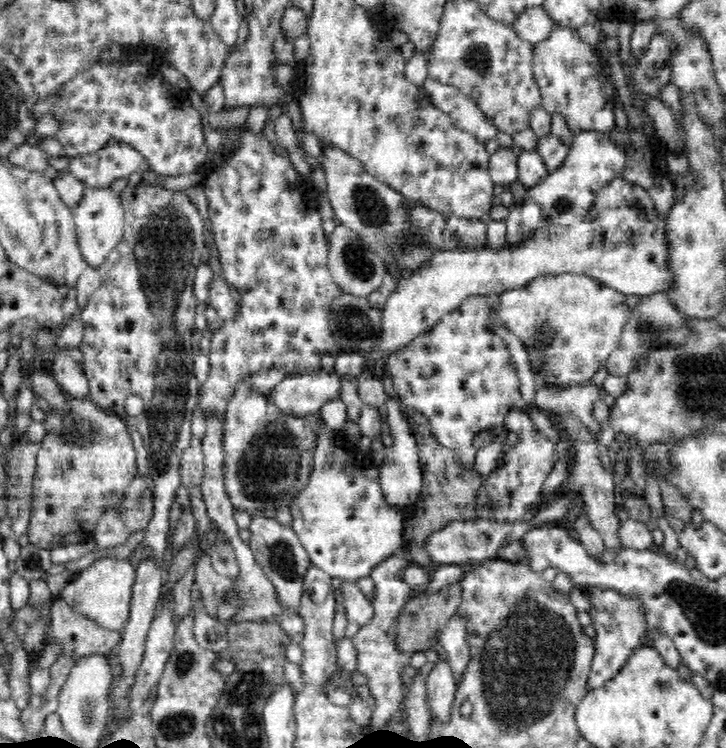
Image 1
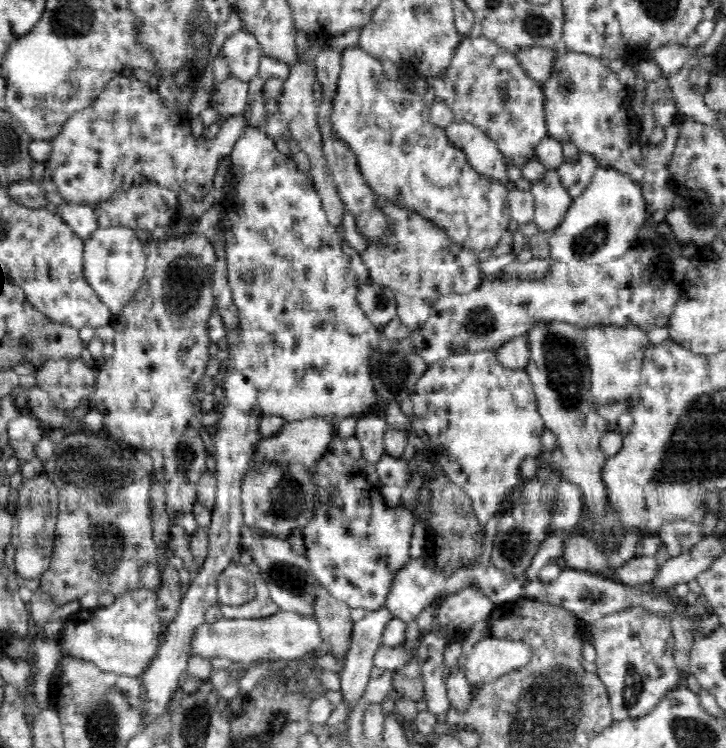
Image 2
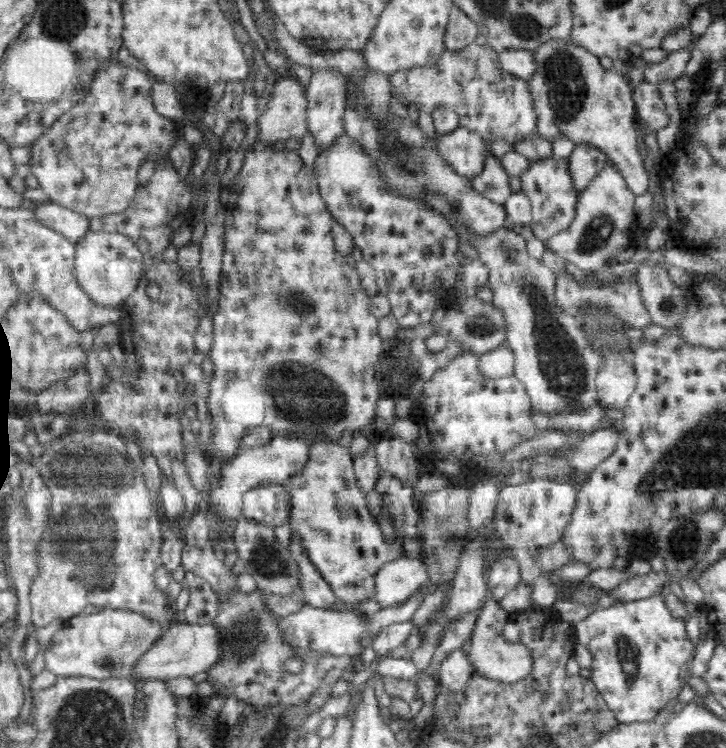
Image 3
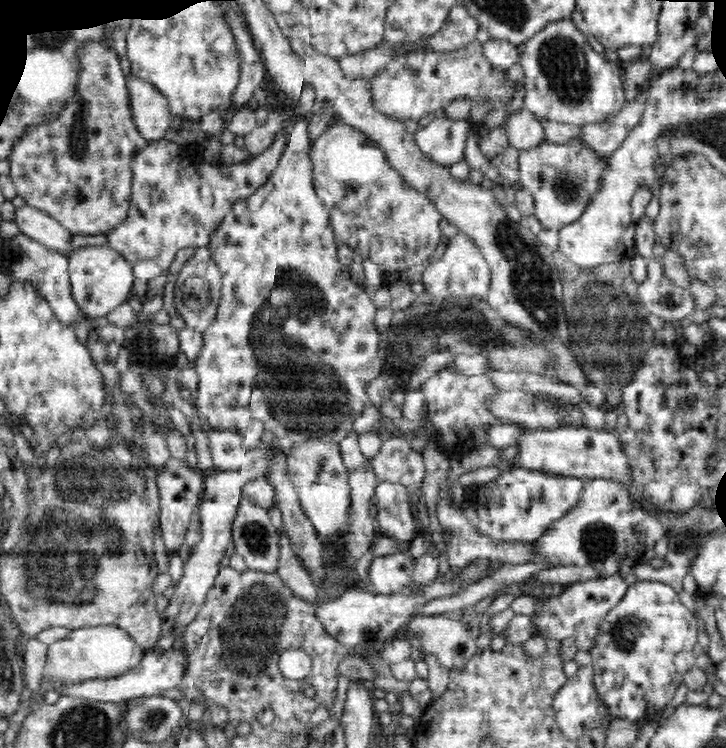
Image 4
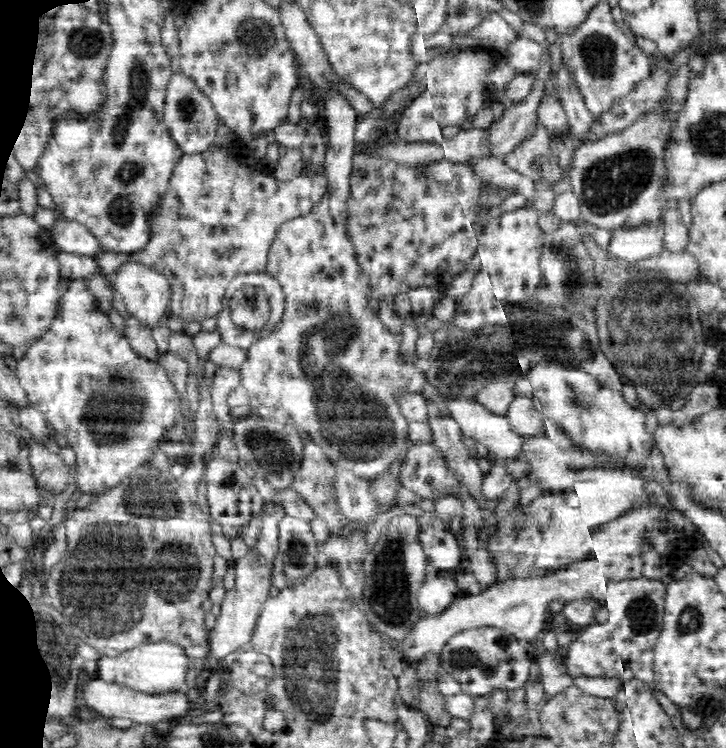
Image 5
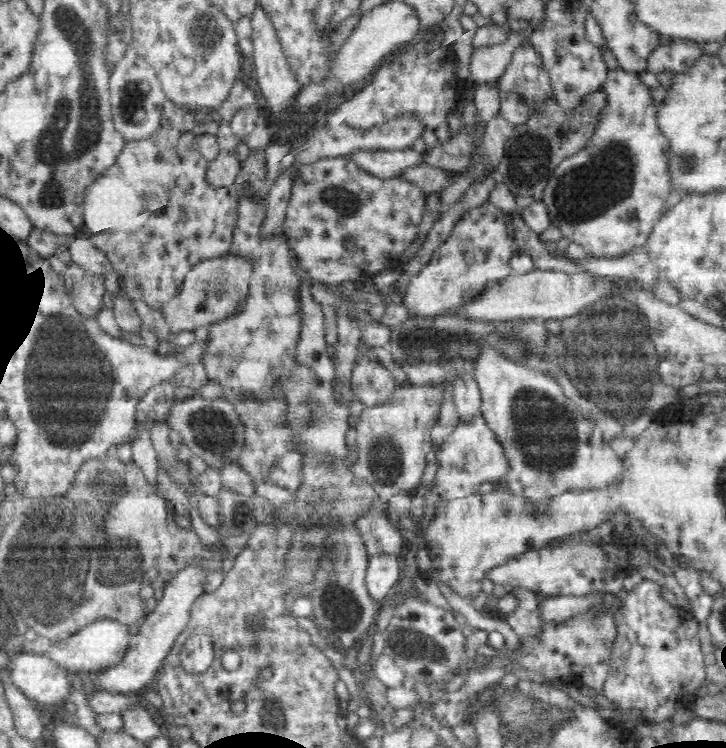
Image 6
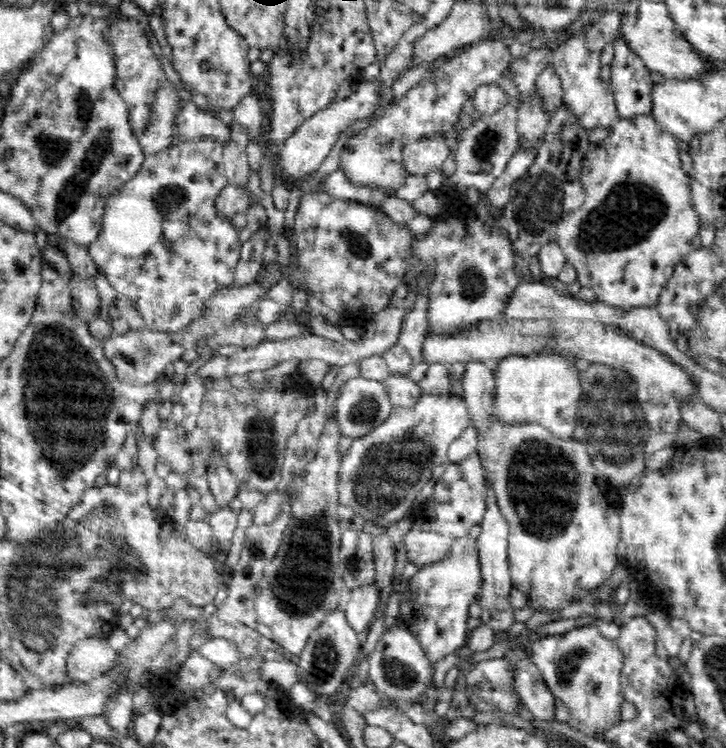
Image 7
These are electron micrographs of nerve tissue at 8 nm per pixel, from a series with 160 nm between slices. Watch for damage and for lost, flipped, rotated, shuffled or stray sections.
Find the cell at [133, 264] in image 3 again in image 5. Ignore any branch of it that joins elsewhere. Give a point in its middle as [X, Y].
[146, 292]

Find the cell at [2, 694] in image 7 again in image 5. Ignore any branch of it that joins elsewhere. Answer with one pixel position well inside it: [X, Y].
[112, 701]

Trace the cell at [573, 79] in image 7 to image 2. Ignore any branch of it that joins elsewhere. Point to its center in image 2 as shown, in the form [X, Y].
[585, 103]

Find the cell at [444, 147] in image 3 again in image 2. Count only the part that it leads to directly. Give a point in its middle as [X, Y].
[482, 154]

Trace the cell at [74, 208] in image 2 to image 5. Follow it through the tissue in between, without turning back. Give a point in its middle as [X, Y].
[73, 237]

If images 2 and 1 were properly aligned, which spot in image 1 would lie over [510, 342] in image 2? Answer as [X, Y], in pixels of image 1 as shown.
[489, 307]

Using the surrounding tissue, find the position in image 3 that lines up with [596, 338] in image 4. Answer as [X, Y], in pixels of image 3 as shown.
[594, 347]

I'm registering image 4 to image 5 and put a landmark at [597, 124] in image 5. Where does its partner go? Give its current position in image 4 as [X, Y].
[559, 128]

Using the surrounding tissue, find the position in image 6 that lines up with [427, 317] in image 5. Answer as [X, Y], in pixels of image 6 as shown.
[383, 299]

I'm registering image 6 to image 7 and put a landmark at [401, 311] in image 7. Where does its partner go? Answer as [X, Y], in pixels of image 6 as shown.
[397, 280]

